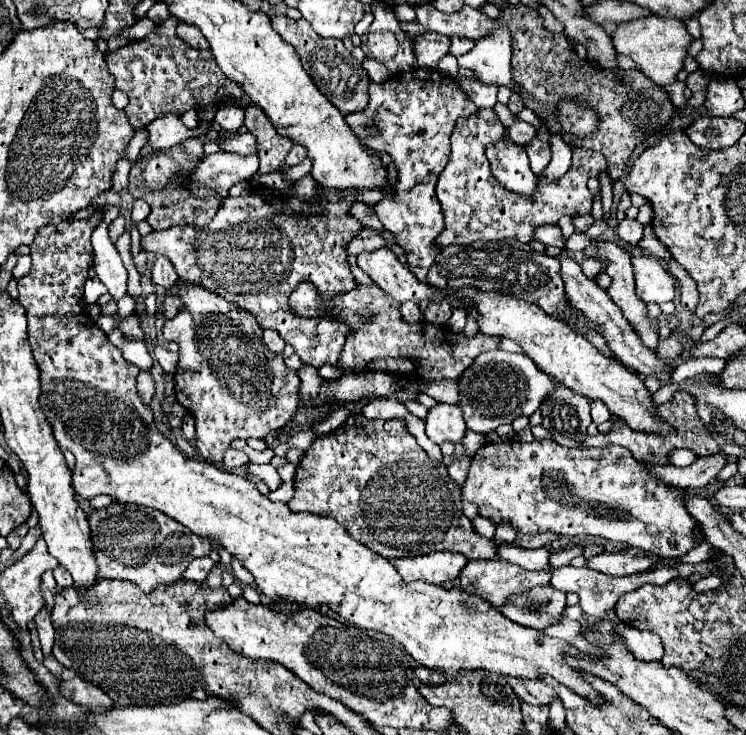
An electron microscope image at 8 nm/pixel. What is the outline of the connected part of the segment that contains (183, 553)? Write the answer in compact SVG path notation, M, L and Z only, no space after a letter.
M112 503L92 511L88 523L98 563L98 579L128 579L146 593L180 581L192 559L206 557L212 551L208 537L186 533L186 529L172 517L134 503Z

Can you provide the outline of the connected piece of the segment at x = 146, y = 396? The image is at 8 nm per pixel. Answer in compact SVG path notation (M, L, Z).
M140 371L140 375L138 375L138 393L140 393L142 401L150 403L152 397L154 397L154 391L156 391L156 385L154 385L152 373L150 371Z

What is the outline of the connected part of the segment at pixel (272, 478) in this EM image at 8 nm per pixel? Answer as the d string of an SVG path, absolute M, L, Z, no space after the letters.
M248 463L248 465L244 465L244 469L246 469L246 473L248 475L256 475L258 479L262 479L268 487L270 487L270 491L274 491L274 489L278 489L280 487L280 477L278 477L278 471L268 463L268 465L256 465L256 463Z

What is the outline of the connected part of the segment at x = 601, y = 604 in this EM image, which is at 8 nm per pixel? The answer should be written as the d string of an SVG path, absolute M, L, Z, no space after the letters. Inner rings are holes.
M710 560L701 562L698 564L678 563L676 565L662 565L662 567L656 567L652 571L646 571L646 573L636 573L636 575L628 575L628 577L610 577L610 575L604 575L604 573L598 573L590 567L574 567L574 565L564 565L564 567L552 567L552 587L558 589L558 591L564 591L564 593L578 593L580 595L580 607L586 615L590 617L596 617L596 619L604 619L606 611L612 609L616 605L616 601L620 599L620 595L628 593L628 591L634 591L638 587L642 587L644 583L652 583L652 585L666 585L670 579L674 577L684 577L684 579L692 577L708 577L711 574L720 575L722 567L720 567L722 561Z

